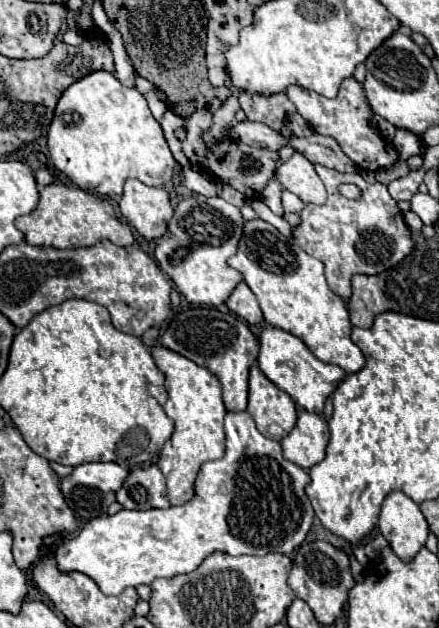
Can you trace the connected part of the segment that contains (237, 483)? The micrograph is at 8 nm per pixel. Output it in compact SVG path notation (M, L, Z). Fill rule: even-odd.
M229 412L225 416L225 436L227 436L227 452L221 460L213 460L213 462L205 462L199 470L199 476L195 480L195 496L183 504L183 506L169 506L167 510L161 510L161 508L153 508L153 510L121 510L117 512L115 516L99 516L99 518L93 518L85 524L85 528L73 536L71 540L65 540L65 544L61 544L55 552L55 560L57 560L57 566L59 570L63 572L71 572L71 570L77 570L77 572L83 572L87 574L99 588L103 594L107 596L117 596L121 594L127 586L139 586L139 584L151 584L155 578L171 578L171 576L177 576L177 574L187 574L187 572L193 572L209 554L213 552L223 552L223 554L229 554L229 556L265 556L265 554L271 554L271 552L279 552L279 554L291 554L303 540L305 536L309 534L311 526L313 526L313 520L315 520L315 512L313 512L313 506L309 502L309 496L305 492L307 484L309 484L309 474L299 468L297 464L289 462L283 458L281 454L281 444L273 438L267 438L263 436L257 428L255 428L255 422L251 418L249 412Z

